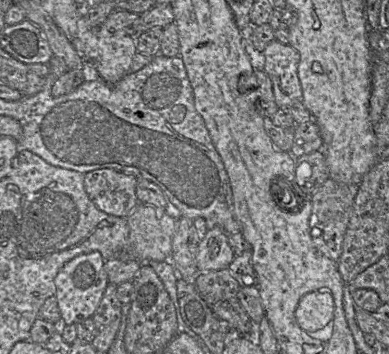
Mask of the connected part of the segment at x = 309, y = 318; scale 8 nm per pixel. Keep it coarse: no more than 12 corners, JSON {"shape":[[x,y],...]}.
{"shape":[[327,288],[301,297],[296,320],[315,332],[333,320]]}

